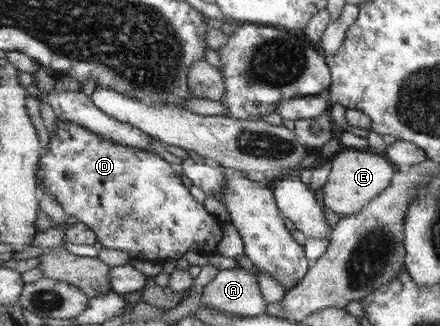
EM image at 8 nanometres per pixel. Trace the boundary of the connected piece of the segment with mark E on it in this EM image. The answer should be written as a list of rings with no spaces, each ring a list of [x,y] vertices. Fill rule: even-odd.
[[[347,148],[332,158],[332,171],[328,183],[323,187],[325,208],[341,216],[360,213],[384,190],[392,185],[398,167],[386,156],[366,150]]]

